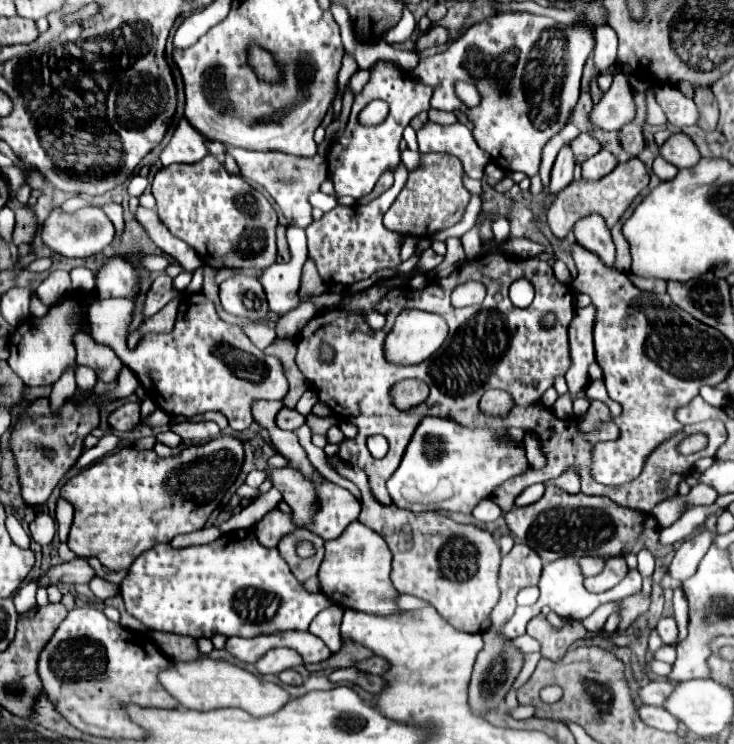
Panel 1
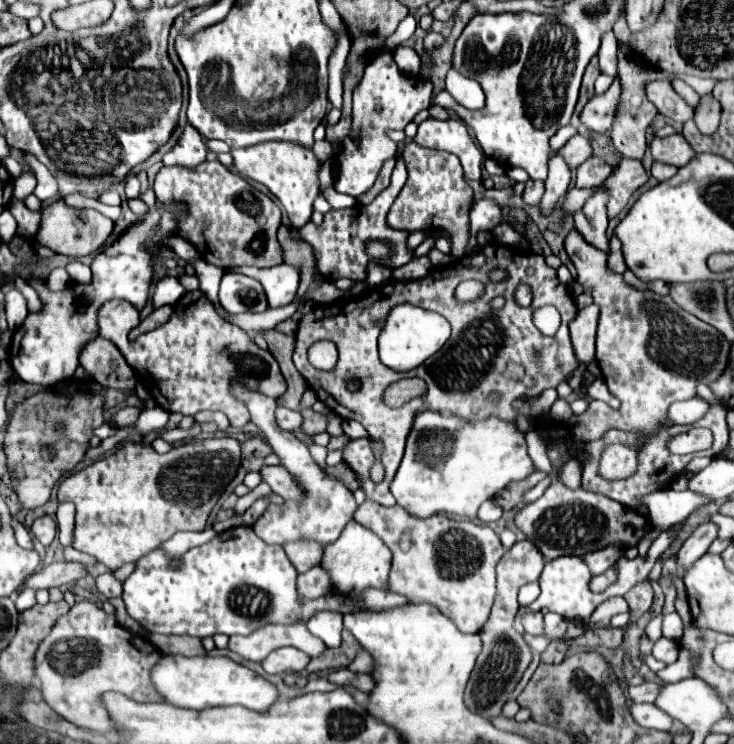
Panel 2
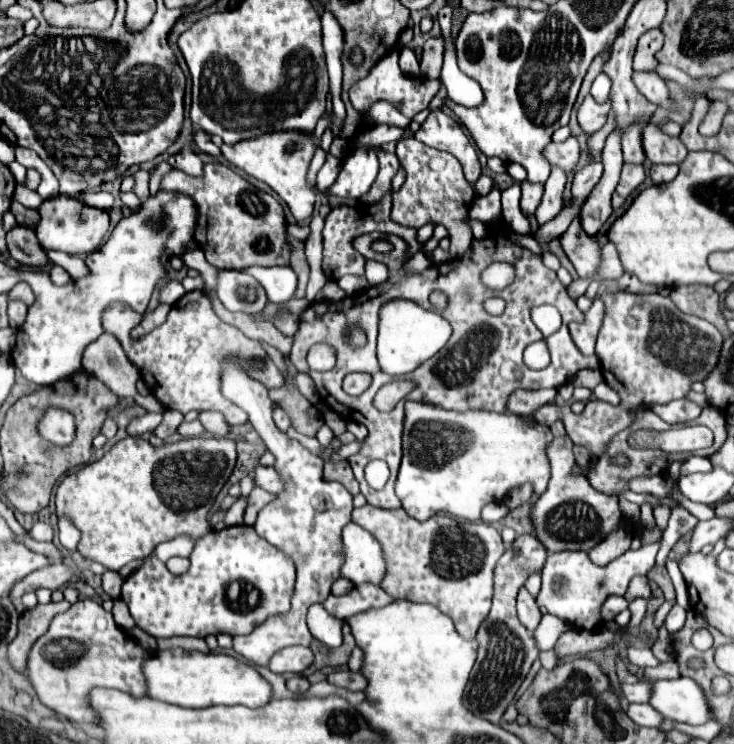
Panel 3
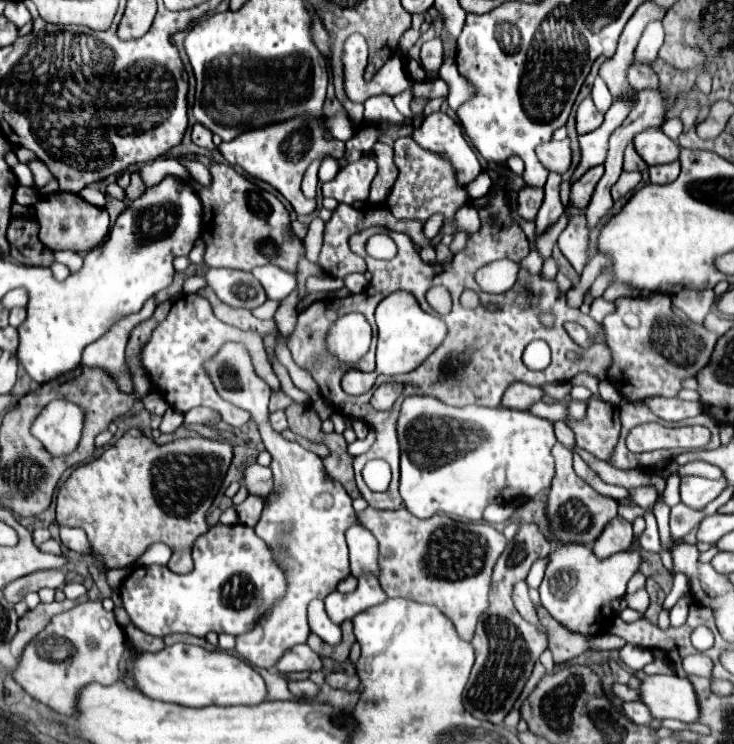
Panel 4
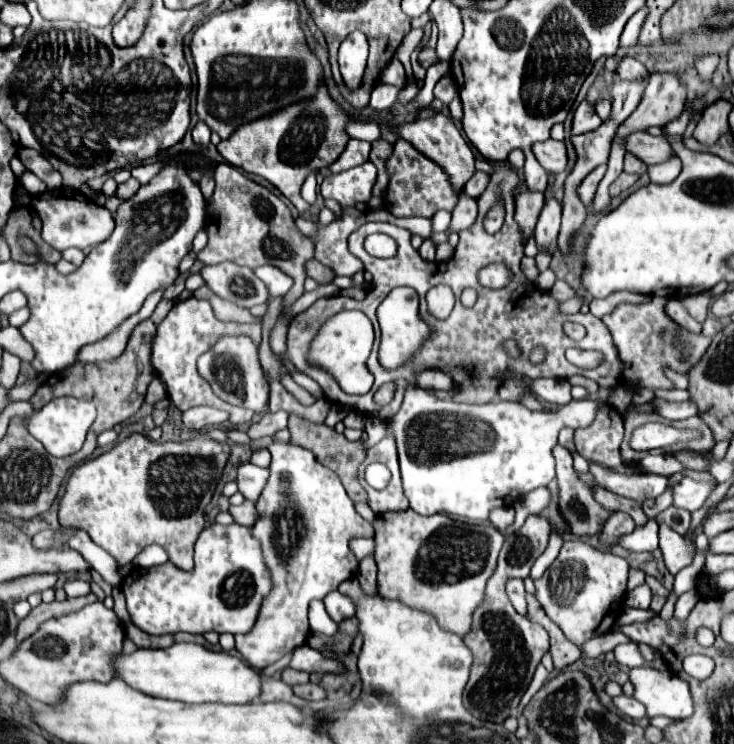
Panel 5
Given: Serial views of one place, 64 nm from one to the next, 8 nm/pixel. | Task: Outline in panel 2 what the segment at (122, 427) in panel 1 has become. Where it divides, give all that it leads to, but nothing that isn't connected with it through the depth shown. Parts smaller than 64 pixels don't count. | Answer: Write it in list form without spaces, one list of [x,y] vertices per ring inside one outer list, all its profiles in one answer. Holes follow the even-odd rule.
[[[124,408],[122,412],[118,412],[116,416],[114,416],[114,422],[116,422],[116,426],[120,426],[120,428],[124,428],[124,426],[130,426],[130,424],[134,424],[134,420],[138,418],[138,410],[134,410],[134,408]]]

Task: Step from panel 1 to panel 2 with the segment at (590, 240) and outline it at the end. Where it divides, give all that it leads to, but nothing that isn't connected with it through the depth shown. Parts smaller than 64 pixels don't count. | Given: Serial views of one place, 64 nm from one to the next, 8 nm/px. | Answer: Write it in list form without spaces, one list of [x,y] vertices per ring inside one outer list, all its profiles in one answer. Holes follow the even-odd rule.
[[[600,184],[594,188],[594,194],[588,198],[584,208],[576,212],[574,216],[574,226],[576,230],[590,242],[592,246],[608,252],[608,238],[606,238],[606,228],[608,228],[608,188],[606,184]]]

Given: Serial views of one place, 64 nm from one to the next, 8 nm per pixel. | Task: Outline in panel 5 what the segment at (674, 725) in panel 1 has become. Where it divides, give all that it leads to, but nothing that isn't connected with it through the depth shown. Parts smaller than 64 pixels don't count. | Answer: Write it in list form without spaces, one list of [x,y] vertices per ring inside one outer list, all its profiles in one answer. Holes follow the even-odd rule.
[[[616,696],[616,698],[612,698],[612,702],[624,716],[630,716],[632,720],[640,720],[642,716],[646,716],[646,708],[636,698]]]

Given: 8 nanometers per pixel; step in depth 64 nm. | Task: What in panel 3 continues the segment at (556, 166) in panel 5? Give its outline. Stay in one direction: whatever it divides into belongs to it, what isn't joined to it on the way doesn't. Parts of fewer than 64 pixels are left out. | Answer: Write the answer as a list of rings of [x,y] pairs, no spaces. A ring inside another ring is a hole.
[[[570,136],[564,142],[550,142],[548,148],[544,148],[544,158],[552,166],[562,168],[566,174],[576,166],[578,154],[580,154],[580,146],[578,146],[578,140],[574,136]]]

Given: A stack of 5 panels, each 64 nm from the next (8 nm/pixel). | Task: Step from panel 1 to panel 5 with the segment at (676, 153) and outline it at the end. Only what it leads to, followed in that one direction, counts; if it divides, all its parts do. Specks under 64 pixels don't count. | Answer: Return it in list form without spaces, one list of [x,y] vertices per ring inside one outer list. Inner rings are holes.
[[[634,132],[632,136],[626,136],[624,146],[628,154],[636,156],[644,164],[664,162],[672,154],[672,148],[666,136],[650,136],[646,132]]]

